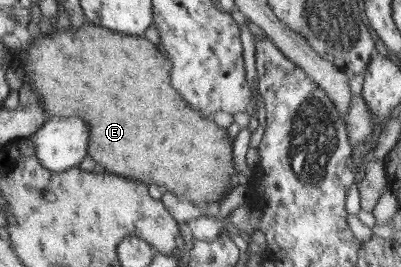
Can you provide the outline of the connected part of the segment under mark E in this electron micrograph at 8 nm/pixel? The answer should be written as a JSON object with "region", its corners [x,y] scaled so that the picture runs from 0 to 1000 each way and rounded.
{"region":[[[212,86],[204,101],[175,105],[160,112],[137,97],[132,105],[117,109],[107,101],[107,124],[95,131],[82,154],[72,150],[67,187],[52,184],[45,195],[47,221],[60,210],[67,221],[67,240],[62,240],[62,285],[57,292],[57,315],[72,311],[77,333],[87,341],[82,356],[92,356],[102,371],[102,386],[112,393],[112,423],[125,438],[137,438],[137,431],[162,431],[162,438],[202,438],[222,461],[227,491],[222,498],[222,588],[247,610],[254,625],[264,633],[264,644],[282,648],[292,659],[304,659],[312,667],[327,667],[332,678],[347,678],[349,685],[364,689],[392,689],[409,700],[411,715],[424,715],[426,723],[449,738],[449,730],[471,730],[481,764],[494,772],[514,772],[526,760],[551,760],[561,738],[581,712],[576,697],[576,659],[591,659],[591,633],[586,633],[586,610],[581,610],[581,521],[571,517],[571,498],[566,483],[546,476],[534,449],[519,446],[511,453],[511,438],[501,438],[496,416],[481,423],[481,408],[471,408],[471,393],[461,393],[461,378],[451,378],[451,363],[441,363],[436,333],[421,318],[421,206],[411,213],[397,199],[394,176],[387,176],[377,157],[367,154],[359,135],[322,135],[304,131],[297,124],[277,120],[267,109],[237,97],[227,86]]]}

